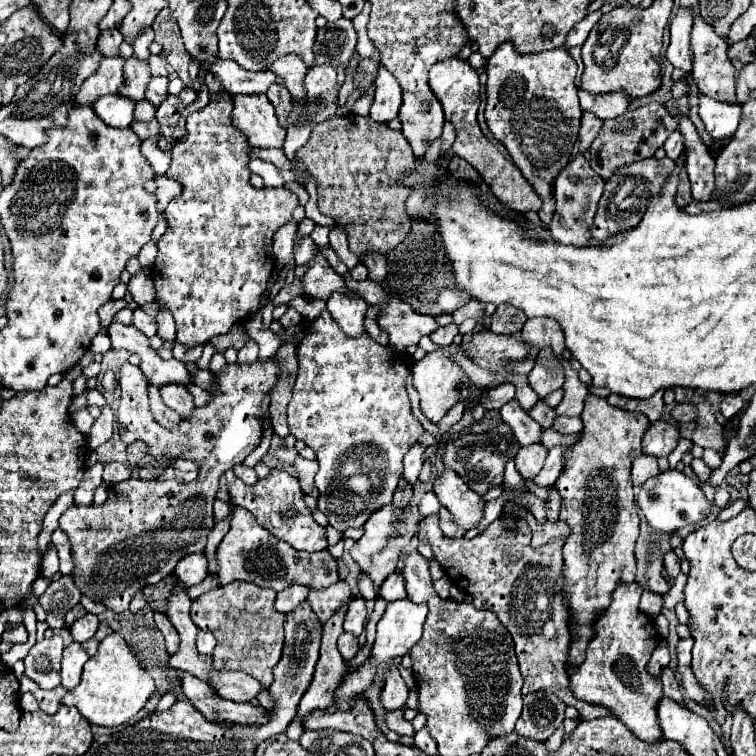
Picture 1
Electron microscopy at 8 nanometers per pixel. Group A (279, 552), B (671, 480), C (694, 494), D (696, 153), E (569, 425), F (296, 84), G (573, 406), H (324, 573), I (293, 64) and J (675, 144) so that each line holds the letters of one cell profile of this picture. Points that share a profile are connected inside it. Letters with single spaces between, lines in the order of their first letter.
A H
B C
D
E
F I
G
J

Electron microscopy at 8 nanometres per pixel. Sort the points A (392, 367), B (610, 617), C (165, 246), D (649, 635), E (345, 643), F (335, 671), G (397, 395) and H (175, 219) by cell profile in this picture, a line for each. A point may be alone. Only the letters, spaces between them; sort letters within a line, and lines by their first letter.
A G
B D
C H
E
F

